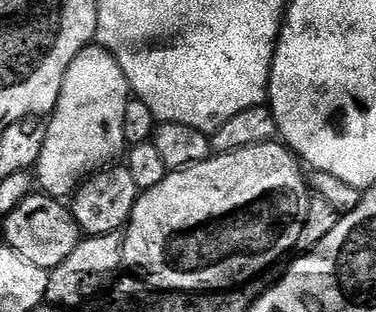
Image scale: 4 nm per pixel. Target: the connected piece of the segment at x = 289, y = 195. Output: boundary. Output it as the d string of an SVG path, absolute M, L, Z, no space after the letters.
M277 140L266 144L254 144L229 154L216 154L204 162L188 166L184 170L173 170L162 180L162 184L143 191L134 204L134 212L129 218L126 229L123 231L124 266L145 286L157 292L220 292L225 288L235 287L237 284L247 283L255 274L263 272L267 266L272 266L287 250L296 250L298 236L302 236L302 228L306 224L308 209L312 203L310 197L310 182L307 177L300 175L302 163L283 141Z

